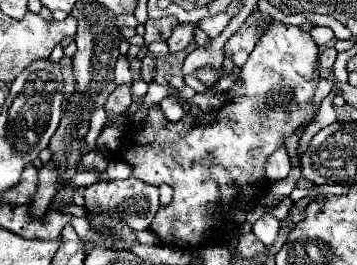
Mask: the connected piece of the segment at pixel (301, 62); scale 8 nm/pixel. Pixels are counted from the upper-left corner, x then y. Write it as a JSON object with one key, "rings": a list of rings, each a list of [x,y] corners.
{"rings":[[[275,22],[267,34],[259,38],[255,44],[255,50],[249,54],[249,60],[241,68],[239,80],[235,86],[227,92],[227,102],[215,110],[215,112],[201,112],[193,114],[187,112],[179,122],[169,122],[159,106],[151,106],[149,114],[145,118],[145,126],[141,130],[129,130],[127,138],[123,140],[121,148],[115,152],[115,158],[123,160],[131,166],[131,174],[139,178],[141,182],[149,182],[153,186],[169,184],[173,188],[173,200],[167,206],[161,206],[157,211],[149,232],[159,238],[159,246],[171,246],[171,248],[201,248],[201,246],[225,246],[229,232],[235,222],[237,214],[237,202],[223,206],[219,200],[219,184],[215,182],[211,174],[211,166],[219,164],[223,166],[231,178],[233,188],[239,196],[253,196],[259,200],[263,194],[267,194],[267,182],[265,182],[265,162],[267,158],[285,142],[285,138],[305,132],[307,126],[315,120],[317,108],[313,104],[313,96],[319,84],[319,50],[313,38],[303,32],[297,26],[285,26],[281,22]]]}

